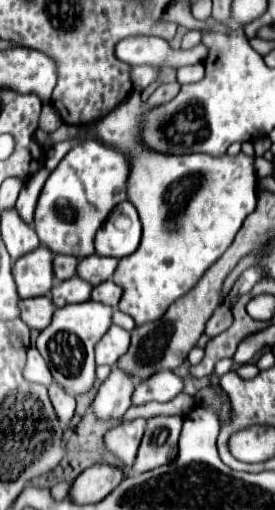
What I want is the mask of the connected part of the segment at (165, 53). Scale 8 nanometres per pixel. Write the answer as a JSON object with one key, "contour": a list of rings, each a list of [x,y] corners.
{"contour":[[[133,35],[133,37],[119,41],[115,47],[117,59],[129,65],[153,63],[157,67],[167,67],[167,65],[183,67],[183,65],[203,63],[207,53],[209,49],[203,43],[195,45],[193,49],[173,51],[165,39],[153,37],[153,35]]]}

